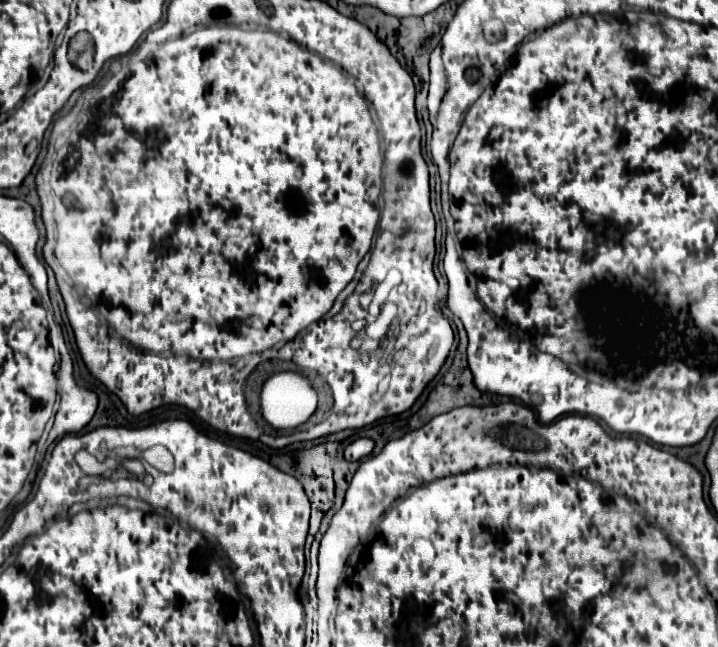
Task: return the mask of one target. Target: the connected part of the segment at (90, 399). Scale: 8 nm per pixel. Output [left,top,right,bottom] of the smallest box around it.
[48,351,98,437]

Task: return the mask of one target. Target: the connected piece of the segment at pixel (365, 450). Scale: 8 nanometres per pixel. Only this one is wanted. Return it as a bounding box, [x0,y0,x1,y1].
[344,439,374,461]

